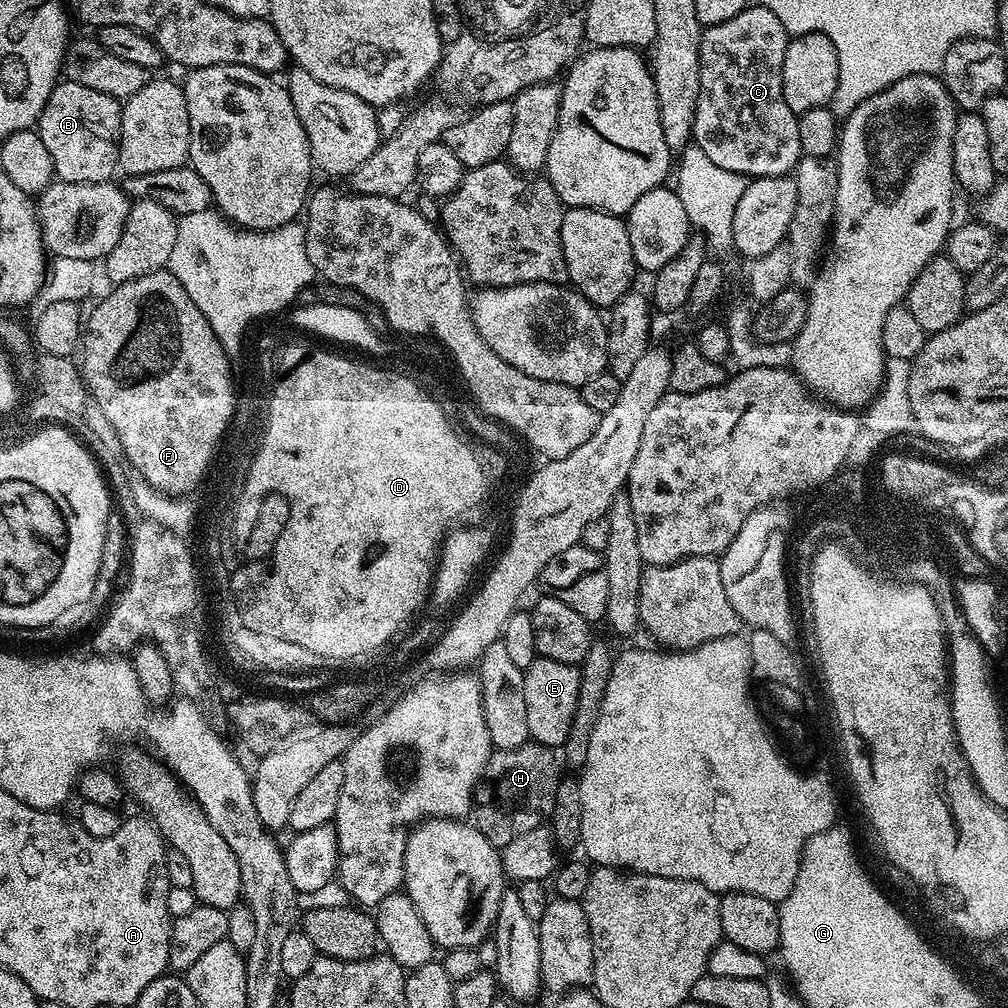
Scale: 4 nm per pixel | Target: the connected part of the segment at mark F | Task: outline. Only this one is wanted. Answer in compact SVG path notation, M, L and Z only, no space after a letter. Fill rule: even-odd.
M161 270L142 274L141 277L136 277L132 281L115 285L112 290L113 292L89 316L87 313L86 327L82 332L82 352L84 348L82 375L89 397L94 401L95 407L100 408L102 414L106 414L106 422L110 422L110 426L114 428L123 448L123 459L132 463L131 471L144 480L152 480L153 484L158 484L169 491L183 491L196 483L197 476L203 472L209 452L212 451L212 446L216 443L216 437L220 434L220 430L225 428L224 420L232 423L232 416L236 410L238 388L235 383L232 385L232 368L228 365L229 353L225 352L220 345L214 330L210 330L210 322L206 322L202 310L198 310L198 306L194 306L194 302L190 302L190 294L186 294L186 290L182 290L182 282L178 282L178 278L174 278L172 272Z

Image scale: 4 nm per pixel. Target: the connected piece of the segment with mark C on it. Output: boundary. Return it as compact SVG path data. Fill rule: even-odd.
M763 6L743 8L730 22L718 22L703 29L700 42L700 89L697 112L694 114L692 135L694 143L714 166L734 170L738 174L757 176L786 176L795 169L801 158L798 142L797 113L786 106L782 94L782 62L786 58L789 42L788 31Z

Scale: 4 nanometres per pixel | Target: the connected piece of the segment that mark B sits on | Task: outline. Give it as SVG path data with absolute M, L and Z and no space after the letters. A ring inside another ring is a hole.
M64 80L57 83L55 90L50 94L46 106L42 110L38 121L38 131L50 150L50 158L54 162L56 180L65 180L74 183L102 183L111 181L117 175L120 163L120 109L121 101L114 99L110 94L102 94L102 90L90 90L90 86L78 86L78 82Z

